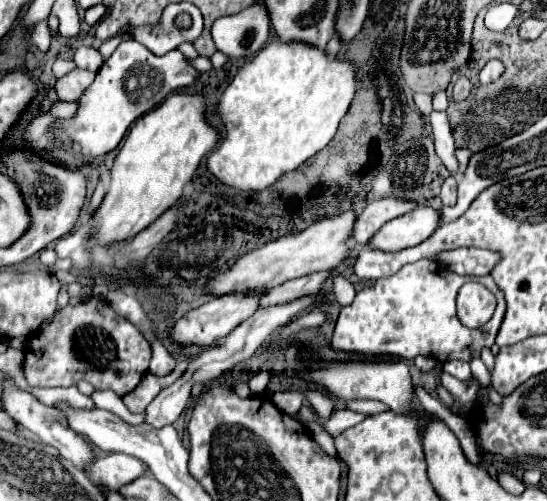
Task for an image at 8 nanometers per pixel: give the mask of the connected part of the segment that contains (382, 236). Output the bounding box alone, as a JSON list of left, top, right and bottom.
[370,207,440,251]

